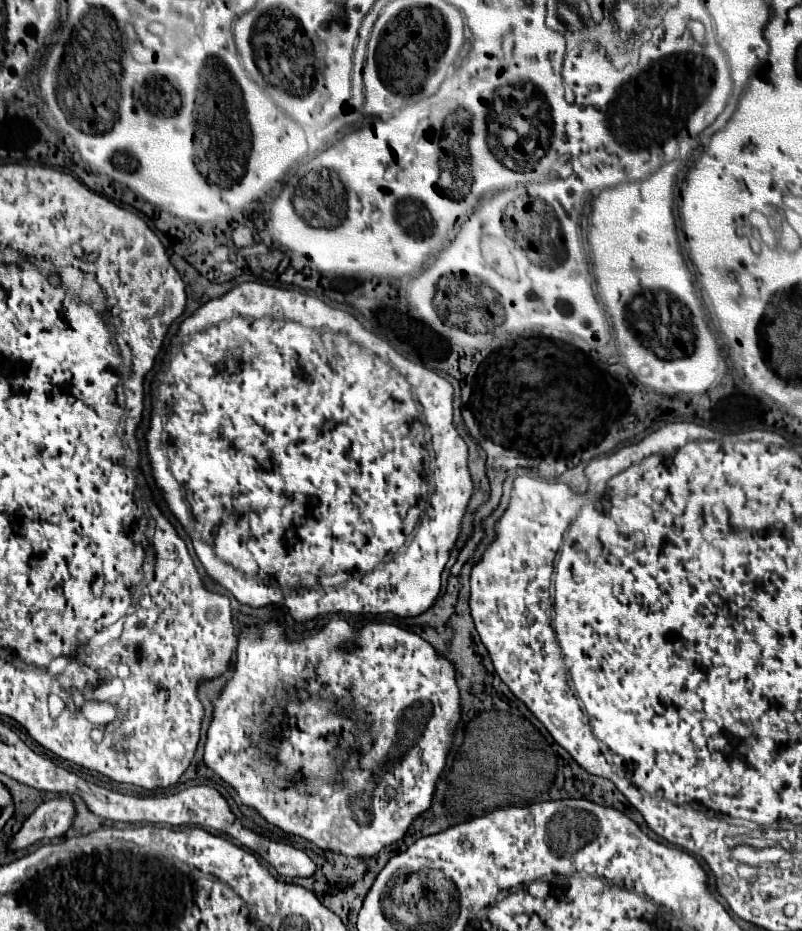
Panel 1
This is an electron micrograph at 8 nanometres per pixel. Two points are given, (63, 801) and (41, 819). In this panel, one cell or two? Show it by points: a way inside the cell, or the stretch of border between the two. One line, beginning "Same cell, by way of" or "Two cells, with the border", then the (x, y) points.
Same cell, by way of (41, 814)

